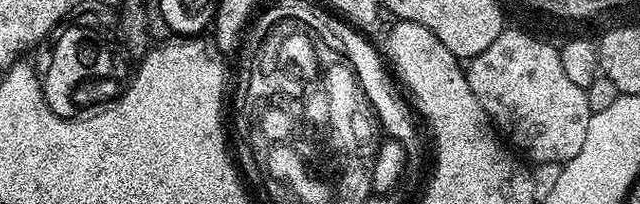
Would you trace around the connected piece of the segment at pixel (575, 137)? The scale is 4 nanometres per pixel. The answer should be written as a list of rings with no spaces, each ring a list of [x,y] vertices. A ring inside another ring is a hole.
[[[507,26],[488,48],[481,50],[481,54],[466,61],[465,71],[469,90],[473,90],[477,102],[481,102],[492,125],[512,145],[515,143],[531,162],[557,162],[564,165],[581,154],[581,145],[585,142],[585,133],[589,131],[592,111],[586,88],[577,86],[565,75],[558,47],[546,44],[520,28]]]

